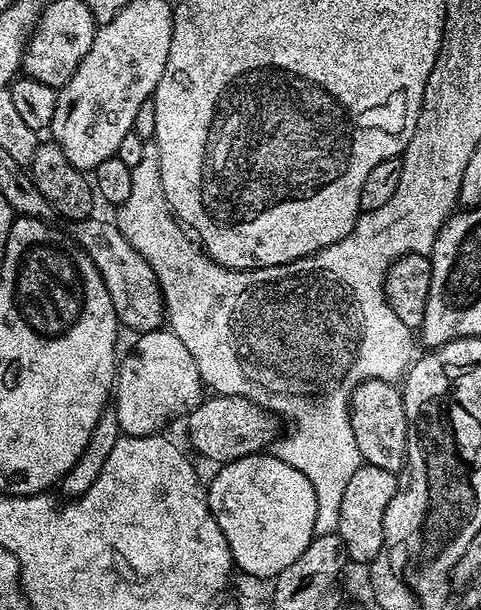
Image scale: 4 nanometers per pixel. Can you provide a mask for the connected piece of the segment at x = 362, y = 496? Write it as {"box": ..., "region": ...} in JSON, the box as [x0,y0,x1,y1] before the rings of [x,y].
{"box":[337,463,396,563],"region":[[[366,463],[360,465],[358,471],[349,478],[345,496],[341,498],[341,515],[337,532],[352,562],[370,563],[381,551],[385,539],[385,509],[389,507],[389,499],[393,499],[396,488],[396,474],[381,471],[381,467],[373,467]]]}

